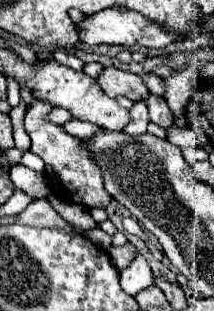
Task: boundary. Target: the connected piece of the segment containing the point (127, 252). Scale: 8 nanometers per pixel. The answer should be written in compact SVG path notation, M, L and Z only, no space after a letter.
M126 243L126 245L122 245L122 247L110 247L110 249L108 249L108 255L110 255L112 263L116 265L116 269L122 271L122 269L128 267L128 263L134 261L136 247L134 247L132 243Z

